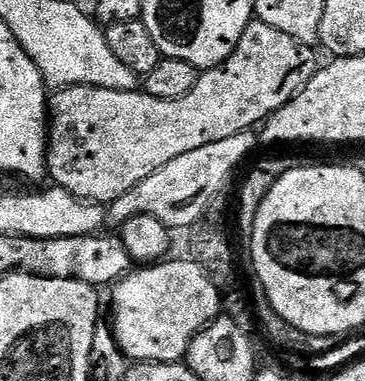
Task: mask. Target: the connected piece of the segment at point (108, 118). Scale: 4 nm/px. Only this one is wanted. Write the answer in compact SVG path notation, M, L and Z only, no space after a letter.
M252 19L250 26L245 30L245 34L241 34L233 54L229 54L229 58L225 58L225 62L221 62L216 68L206 69L200 75L199 81L193 86L193 90L189 90L189 94L185 94L181 98L162 100L161 98L153 98L145 90L126 92L125 90L94 88L88 84L74 84L71 88L60 88L49 100L47 176L56 185L63 187L79 200L109 206L114 200L121 198L121 194L133 190L133 186L137 186L137 182L149 178L149 174L153 174L153 170L161 170L161 166L165 166L165 162L173 162L173 158L181 158L181 154L189 154L189 150L198 150L201 146L209 146L209 142L221 142L225 138L233 138L237 134L250 132L256 126L262 125L268 116L272 116L277 110L281 110L281 106L288 104L303 89L310 76L316 72L315 51L316 49L312 45L297 42L297 38L289 38L289 34L281 34L281 30L273 30L273 26L265 26L265 22Z

